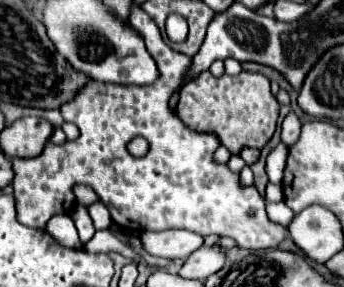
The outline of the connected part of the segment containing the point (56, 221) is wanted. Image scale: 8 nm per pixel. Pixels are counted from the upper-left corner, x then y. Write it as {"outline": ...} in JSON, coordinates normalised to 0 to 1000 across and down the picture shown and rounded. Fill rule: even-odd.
{"outline":[[[195,742],[154,749],[154,756],[137,770],[131,805],[137,805],[160,840],[172,840],[172,847],[189,854],[189,861],[206,861],[206,868],[235,868],[235,861],[241,861],[235,840],[230,840],[218,777],[212,777],[206,749],[195,749]]]}

